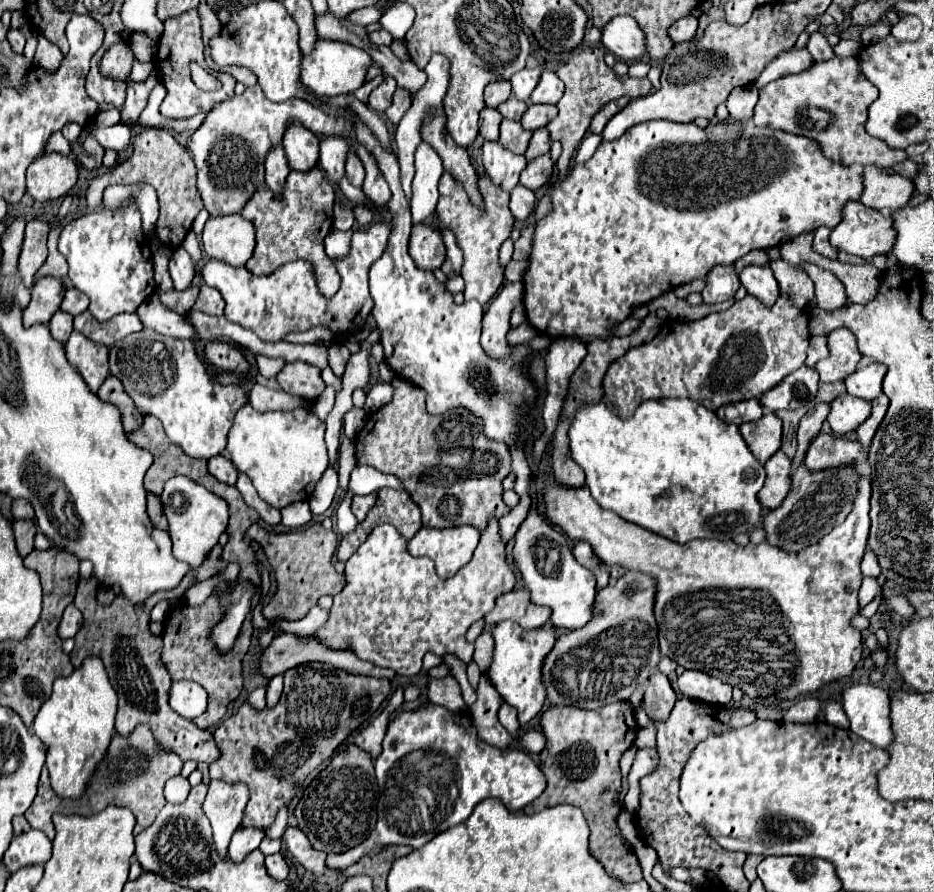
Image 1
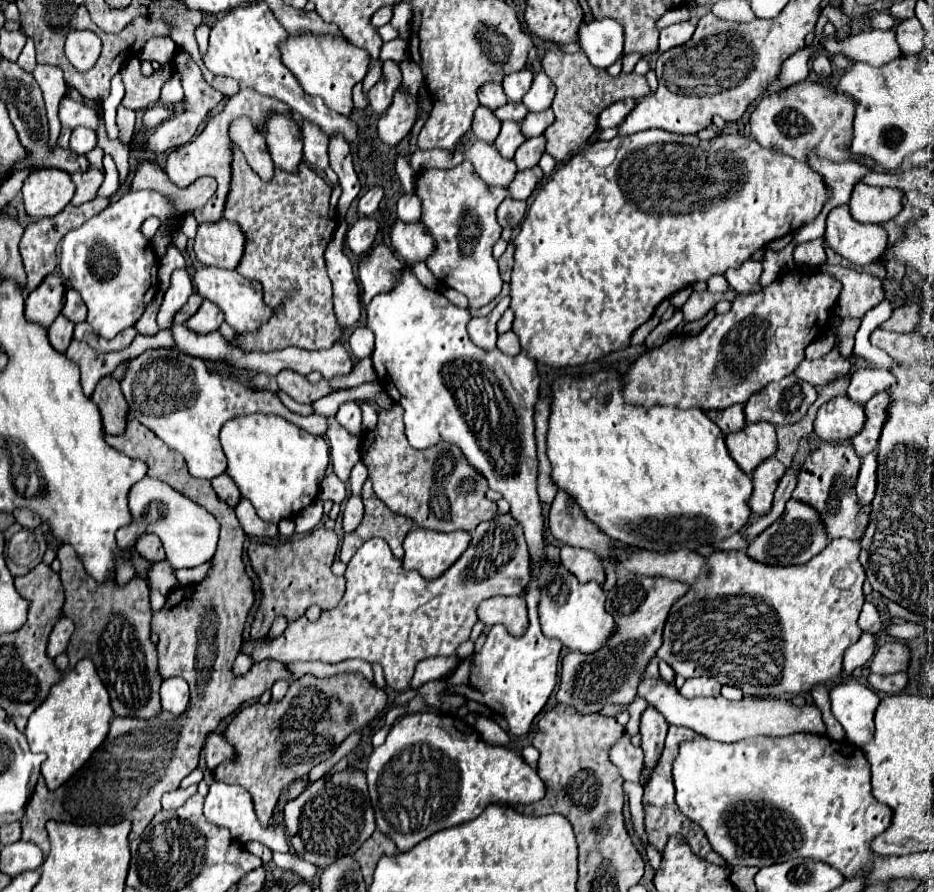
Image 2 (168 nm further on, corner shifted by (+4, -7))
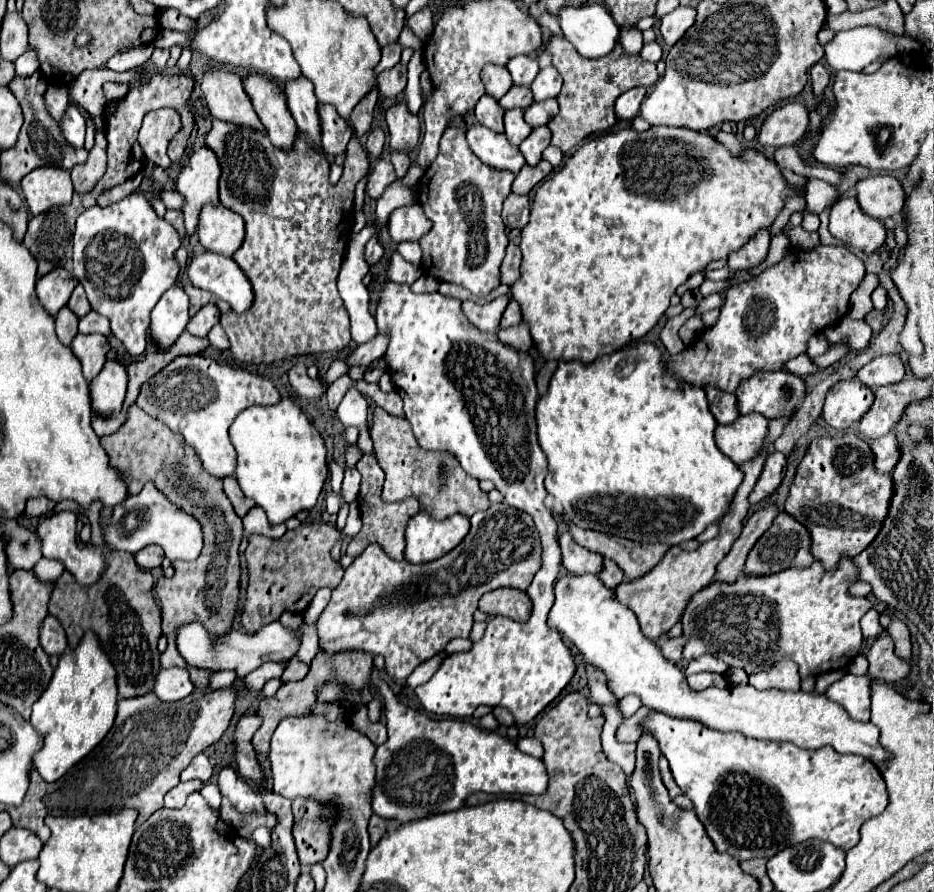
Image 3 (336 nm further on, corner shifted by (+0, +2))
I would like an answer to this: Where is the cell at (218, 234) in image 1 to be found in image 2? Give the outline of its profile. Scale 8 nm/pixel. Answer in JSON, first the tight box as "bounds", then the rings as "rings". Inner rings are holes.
{"bounds":[195,219,245,269],"rings":[[[221,219],[217,223],[199,225],[197,237],[195,237],[195,257],[203,265],[211,265],[211,267],[219,267],[219,269],[237,269],[237,265],[243,257],[243,251],[245,251],[245,235],[237,223]]]}

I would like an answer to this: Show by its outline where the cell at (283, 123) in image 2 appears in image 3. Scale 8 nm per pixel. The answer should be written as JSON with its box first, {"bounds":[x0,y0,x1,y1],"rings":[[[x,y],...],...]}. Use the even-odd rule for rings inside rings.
{"bounds":[243,74,297,148],"rings":[[[247,74],[243,76],[243,88],[249,94],[253,110],[265,126],[269,140],[279,148],[289,148],[291,140],[295,140],[297,128],[293,116],[287,112],[281,86],[267,76]]]}

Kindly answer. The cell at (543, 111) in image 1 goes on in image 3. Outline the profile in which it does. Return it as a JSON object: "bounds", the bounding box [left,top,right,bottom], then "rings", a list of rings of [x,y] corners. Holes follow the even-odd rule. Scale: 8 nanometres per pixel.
{"bounds":[525,98,559,128],"rings":[[[549,98],[543,102],[533,102],[527,110],[525,110],[525,122],[533,128],[537,126],[545,126],[555,114],[559,112],[559,104],[557,98]]]}

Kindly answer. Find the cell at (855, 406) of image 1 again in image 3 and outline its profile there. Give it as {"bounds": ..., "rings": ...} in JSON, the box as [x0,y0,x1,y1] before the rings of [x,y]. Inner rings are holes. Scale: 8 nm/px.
{"bounds":[823,378,873,430],"rings":[[[857,378],[837,382],[825,400],[823,418],[833,430],[847,430],[859,422],[873,404],[873,390]]]}

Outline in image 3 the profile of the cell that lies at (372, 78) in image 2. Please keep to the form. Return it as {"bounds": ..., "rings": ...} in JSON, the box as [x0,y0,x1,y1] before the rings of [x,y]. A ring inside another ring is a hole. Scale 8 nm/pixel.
{"bounds":[375,42,401,74],"rings":[[[391,42],[391,44],[387,44],[387,46],[383,48],[383,56],[381,56],[381,62],[377,64],[375,72],[379,74],[379,72],[391,68],[393,64],[399,62],[399,58],[401,58],[401,46],[399,46],[399,42]]]}

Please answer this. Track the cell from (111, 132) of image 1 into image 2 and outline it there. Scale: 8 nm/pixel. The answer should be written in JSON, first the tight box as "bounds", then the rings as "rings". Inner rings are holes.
{"bounds":[69,127,97,155],"rings":[[[77,127],[71,135],[71,145],[69,145],[75,153],[79,155],[85,155],[89,153],[91,149],[97,147],[97,133],[93,129],[87,129],[87,127]]]}

